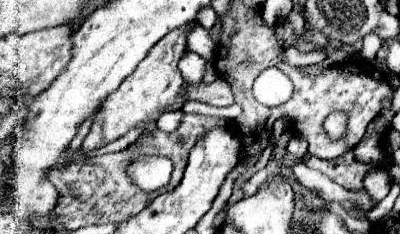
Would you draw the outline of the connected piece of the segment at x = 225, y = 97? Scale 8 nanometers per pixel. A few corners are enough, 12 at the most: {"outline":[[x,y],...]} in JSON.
{"outline":[[220,77],[196,85],[186,81],[180,101],[166,111],[180,111],[186,101],[216,107],[234,103],[230,85]]}

